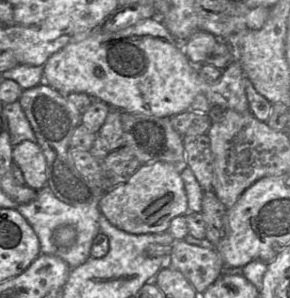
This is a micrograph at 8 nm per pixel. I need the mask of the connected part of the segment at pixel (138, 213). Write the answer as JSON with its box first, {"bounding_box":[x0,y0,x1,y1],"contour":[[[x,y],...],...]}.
{"bounding_box":[98,162,188,234],"contour":[[[166,162],[142,164],[127,181],[106,191],[98,209],[113,226],[130,234],[157,234],[168,231],[174,217],[188,212],[180,173],[172,164]]]}

